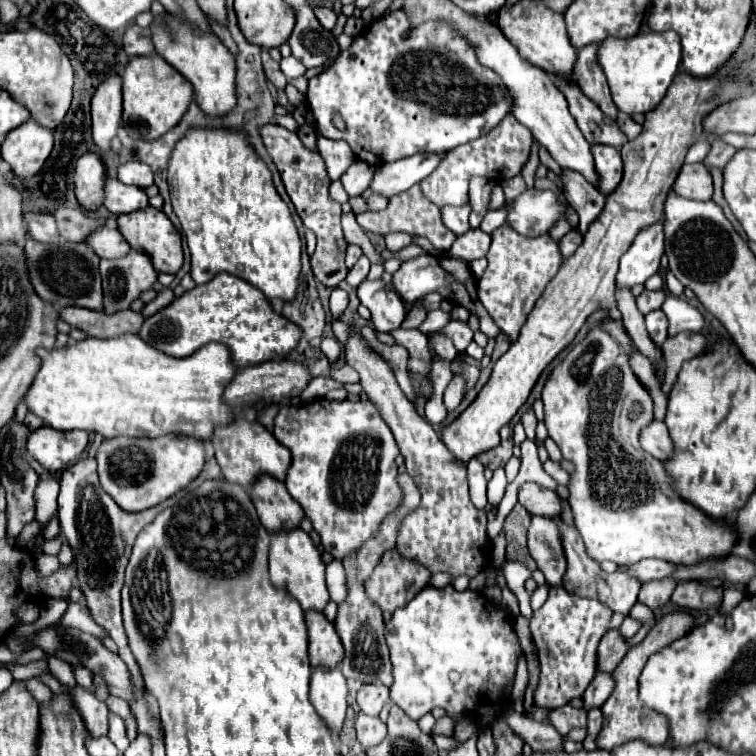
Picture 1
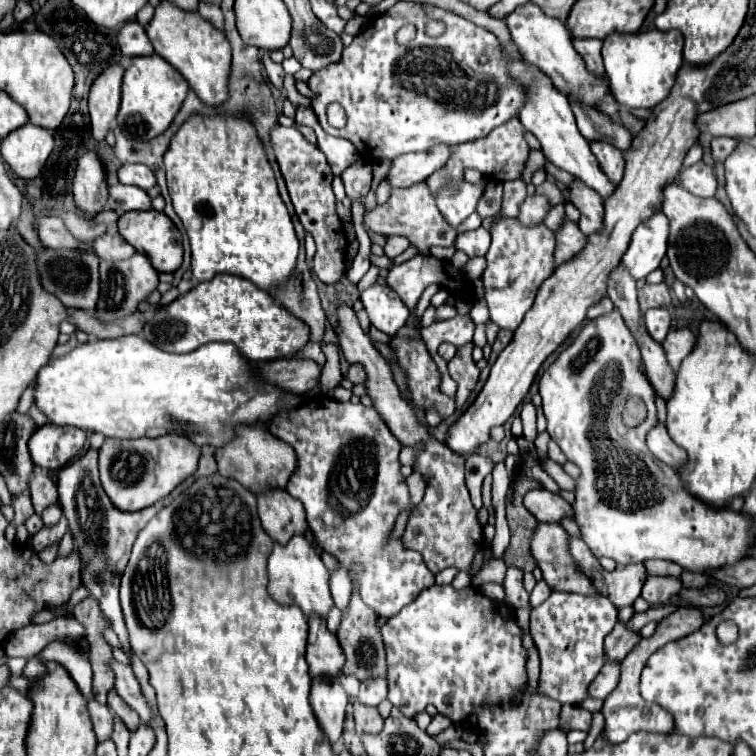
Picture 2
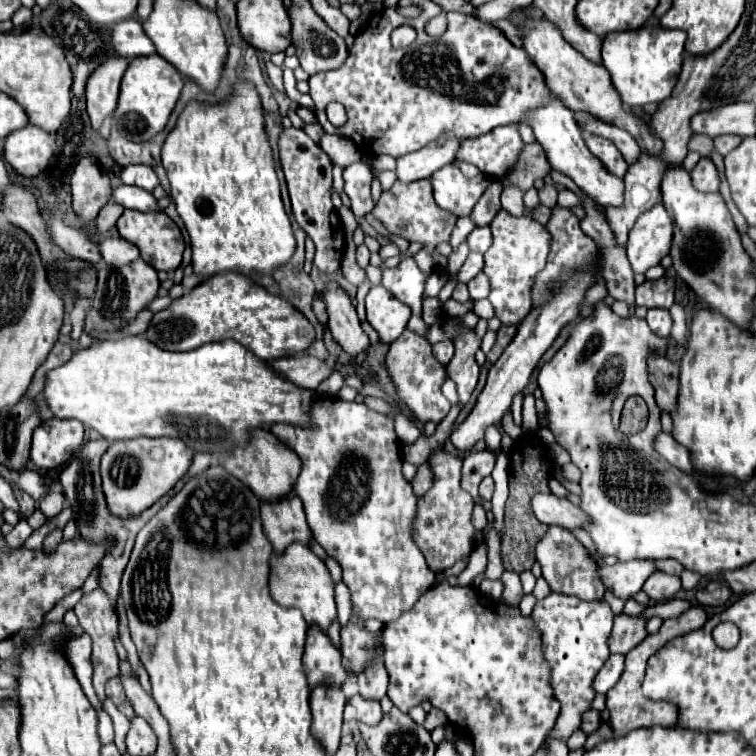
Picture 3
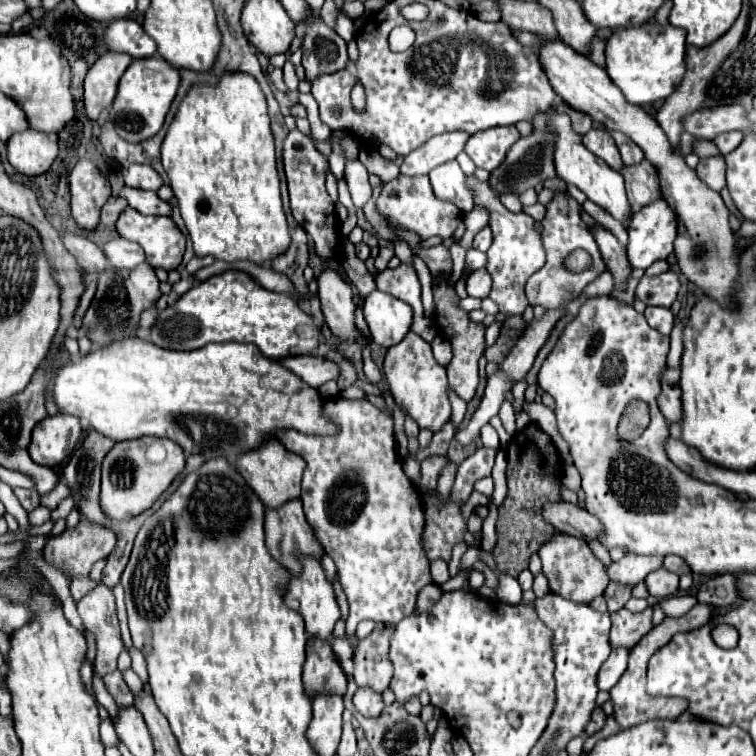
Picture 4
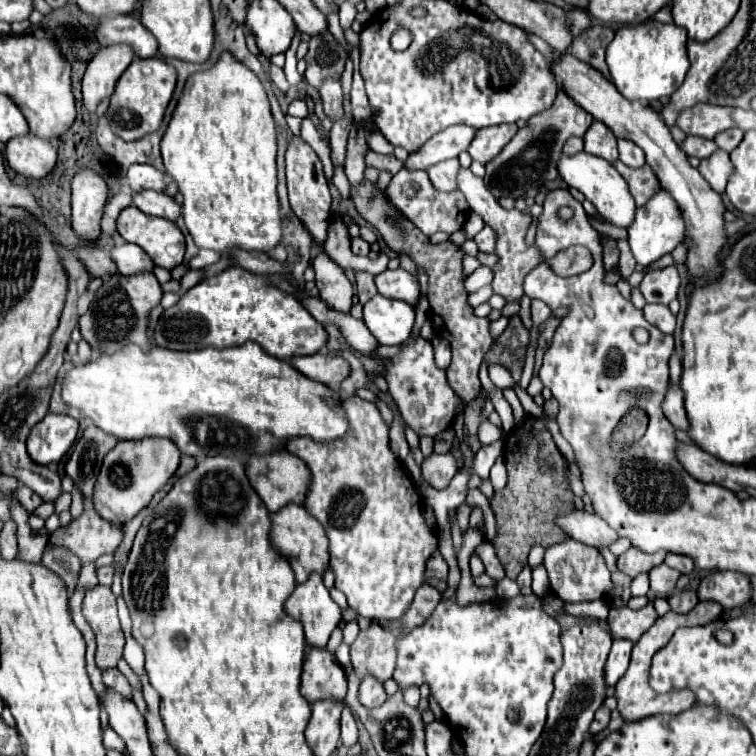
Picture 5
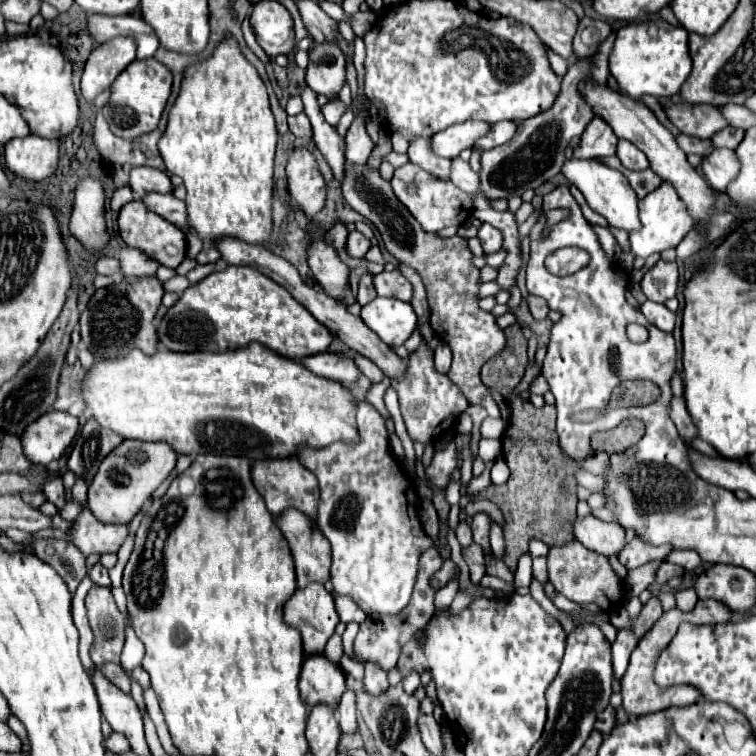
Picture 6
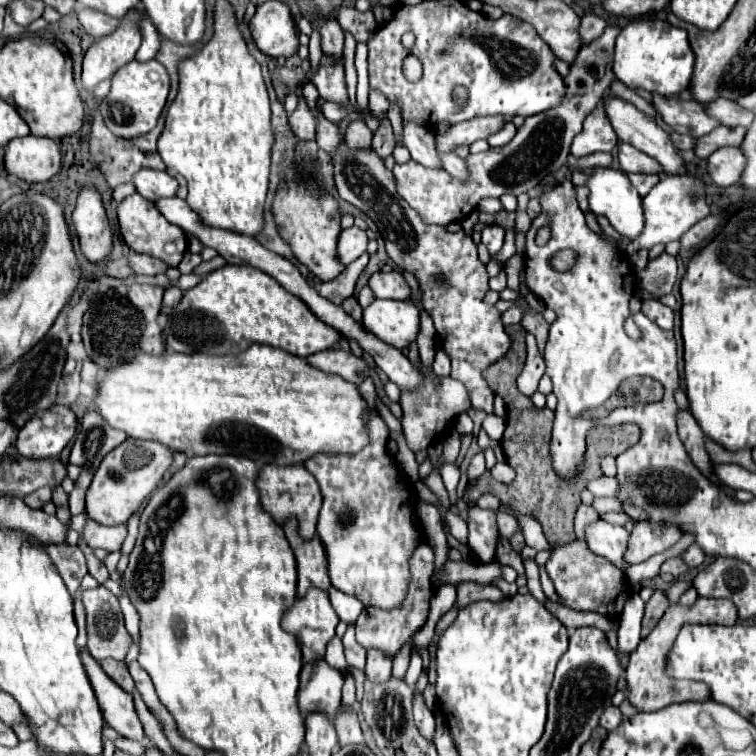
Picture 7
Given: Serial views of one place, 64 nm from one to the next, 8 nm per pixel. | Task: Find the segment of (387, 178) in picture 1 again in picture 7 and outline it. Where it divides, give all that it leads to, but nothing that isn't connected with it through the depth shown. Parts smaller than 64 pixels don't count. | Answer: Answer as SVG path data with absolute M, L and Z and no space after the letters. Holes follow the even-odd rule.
M472 118L460 124L454 124L444 136L436 136L436 148L440 152L452 152L454 146L458 144L472 144L480 138L488 138L490 134L496 134L502 130L502 126L510 118Z

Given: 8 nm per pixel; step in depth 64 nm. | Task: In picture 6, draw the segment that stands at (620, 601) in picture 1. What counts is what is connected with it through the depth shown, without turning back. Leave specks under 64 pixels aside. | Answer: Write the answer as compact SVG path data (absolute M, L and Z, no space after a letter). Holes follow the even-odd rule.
M634 536L620 552L618 560L622 562L622 566L632 570L654 558L666 558L670 552L672 552L672 546L650 546L648 542L640 540L640 536Z

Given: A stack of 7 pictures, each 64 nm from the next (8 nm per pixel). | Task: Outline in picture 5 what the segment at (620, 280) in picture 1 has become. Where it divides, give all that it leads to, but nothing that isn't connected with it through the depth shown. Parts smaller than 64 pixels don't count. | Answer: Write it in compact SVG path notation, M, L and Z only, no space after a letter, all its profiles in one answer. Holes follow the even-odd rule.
M658 190L658 194L654 194L654 198L650 198L646 204L642 204L636 210L634 226L628 228L628 244L630 244L630 250L636 258L636 262L642 266L648 266L648 264L656 262L660 256L672 252L686 236L684 224L686 222L682 218L682 212L680 212L678 204L674 202L674 198L668 194L668 190Z

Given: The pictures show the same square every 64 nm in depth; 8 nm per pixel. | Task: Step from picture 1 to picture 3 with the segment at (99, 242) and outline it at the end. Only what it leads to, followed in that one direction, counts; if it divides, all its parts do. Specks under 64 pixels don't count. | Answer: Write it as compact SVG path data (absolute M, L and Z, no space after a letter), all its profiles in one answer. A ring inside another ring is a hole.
M120 236L104 238L100 242L100 254L106 260L106 264L114 264L114 266L124 266L124 264L130 264L140 258L138 246L126 242Z

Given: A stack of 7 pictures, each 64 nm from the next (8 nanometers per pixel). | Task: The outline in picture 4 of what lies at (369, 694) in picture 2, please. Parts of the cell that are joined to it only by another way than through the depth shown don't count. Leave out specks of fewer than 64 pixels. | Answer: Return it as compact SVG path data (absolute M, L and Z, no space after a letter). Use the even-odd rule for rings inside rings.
M376 622L376 628L354 648L354 680L358 686L370 686L378 692L388 688L392 678L392 662L388 658L394 624Z

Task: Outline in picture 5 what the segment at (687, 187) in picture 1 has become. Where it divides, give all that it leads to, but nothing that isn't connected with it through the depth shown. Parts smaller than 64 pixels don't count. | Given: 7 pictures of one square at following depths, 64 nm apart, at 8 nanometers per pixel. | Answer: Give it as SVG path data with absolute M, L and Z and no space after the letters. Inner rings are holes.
M716 150L710 158L704 158L698 166L698 172L706 178L706 182L718 192L722 194L726 188L726 182L730 178L730 174L734 172L734 166L730 162L730 154L724 150Z

